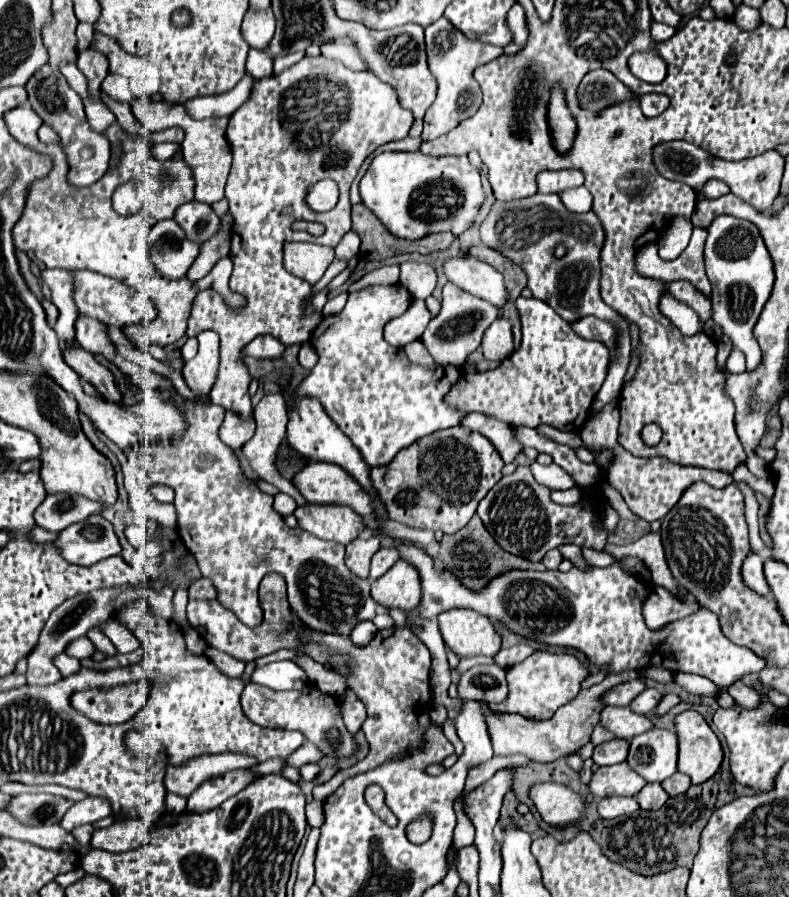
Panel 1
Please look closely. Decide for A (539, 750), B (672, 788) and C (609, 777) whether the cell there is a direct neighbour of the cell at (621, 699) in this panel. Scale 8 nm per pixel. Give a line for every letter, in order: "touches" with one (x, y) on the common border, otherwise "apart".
A: touches (617, 685)
B: apart
C: apart

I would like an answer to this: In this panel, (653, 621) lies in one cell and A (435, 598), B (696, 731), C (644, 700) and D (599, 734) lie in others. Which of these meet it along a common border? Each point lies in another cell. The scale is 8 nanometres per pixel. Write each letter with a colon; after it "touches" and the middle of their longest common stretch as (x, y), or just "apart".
A: touches (664, 624)
B: apart
C: apart
D: apart

